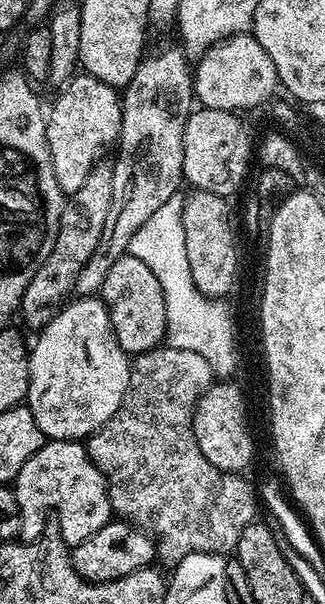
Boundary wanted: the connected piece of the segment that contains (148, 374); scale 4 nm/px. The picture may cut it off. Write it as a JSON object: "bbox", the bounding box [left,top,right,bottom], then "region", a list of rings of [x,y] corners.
{"bbox":[86,345,258,565],"region":[[[161,345],[154,348],[153,351],[135,356],[130,363],[130,381],[122,405],[118,405],[114,417],[110,417],[110,421],[106,421],[106,425],[102,425],[86,440],[88,456],[91,457],[92,463],[102,473],[104,484],[108,487],[108,501],[113,512],[121,520],[131,523],[132,526],[140,528],[141,531],[148,532],[156,544],[159,562],[169,563],[169,565],[181,563],[187,555],[195,551],[209,551],[212,555],[223,556],[235,552],[238,537],[242,537],[242,529],[246,529],[246,525],[257,518],[258,495],[254,487],[251,487],[244,480],[245,476],[243,474],[219,471],[217,467],[210,465],[210,461],[206,461],[206,457],[202,457],[202,449],[198,449],[198,441],[194,437],[192,415],[196,411],[196,403],[204,396],[205,391],[212,386],[213,382],[214,376],[210,361],[206,361],[206,357],[201,357],[198,353],[190,353],[190,349],[178,349],[177,347]]]}

